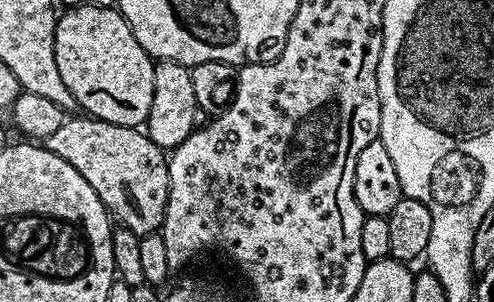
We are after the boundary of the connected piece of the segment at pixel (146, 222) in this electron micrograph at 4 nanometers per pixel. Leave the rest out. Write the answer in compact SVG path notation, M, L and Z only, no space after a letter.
M65 118L64 124L46 141L49 151L60 155L98 193L113 220L129 227L138 236L159 232L164 226L164 214L170 193L169 156L140 127L123 127L101 119Z

